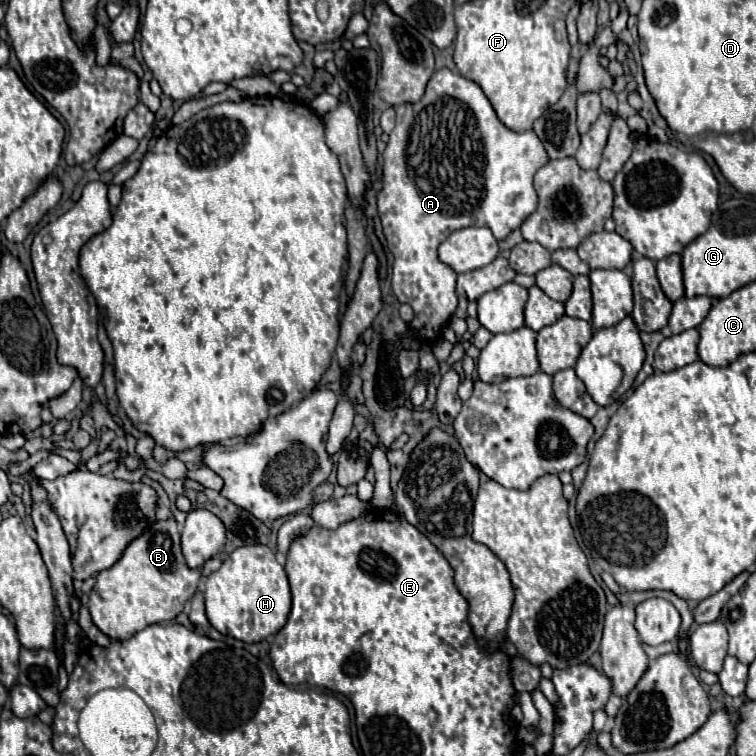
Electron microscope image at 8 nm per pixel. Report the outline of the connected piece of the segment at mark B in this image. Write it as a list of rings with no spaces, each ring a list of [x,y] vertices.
[[[174,519],[166,521],[154,521],[140,537],[130,541],[122,553],[122,557],[110,567],[96,575],[96,585],[92,587],[88,595],[88,611],[92,615],[94,625],[106,633],[112,639],[128,639],[136,631],[152,625],[152,623],[164,623],[174,619],[184,603],[194,595],[196,585],[200,581],[200,569],[190,569],[184,563],[184,555],[180,551],[180,533],[176,529]]]

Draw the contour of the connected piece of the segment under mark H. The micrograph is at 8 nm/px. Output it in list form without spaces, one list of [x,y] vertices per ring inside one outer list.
[[[246,545],[246,547],[234,549],[232,555],[224,559],[220,569],[206,577],[204,599],[206,599],[206,617],[212,623],[212,627],[244,643],[260,643],[268,635],[276,635],[286,625],[286,619],[290,613],[288,577],[284,573],[284,567],[276,561],[274,551],[268,549],[266,545]]]

